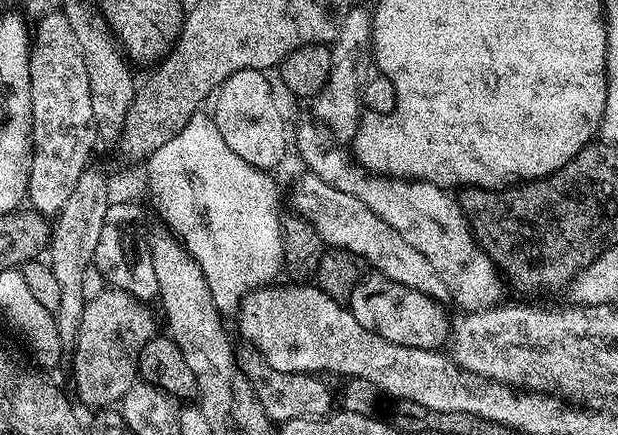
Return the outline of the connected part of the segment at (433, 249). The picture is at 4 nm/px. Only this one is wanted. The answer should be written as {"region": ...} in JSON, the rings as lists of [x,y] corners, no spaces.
{"region":[[[305,122],[295,132],[295,144],[306,162],[308,173],[319,176],[331,188],[339,188],[339,192],[355,195],[375,216],[379,216],[411,248],[415,248],[422,256],[427,256],[431,268],[439,272],[445,281],[452,301],[462,306],[462,311],[488,310],[502,301],[501,286],[503,280],[497,272],[493,261],[483,253],[481,246],[473,239],[469,231],[469,222],[461,210],[461,203],[453,198],[444,186],[436,186],[430,182],[397,178],[387,173],[367,172],[366,167],[352,153],[333,146],[330,150],[321,147],[321,130],[313,122]]]}

